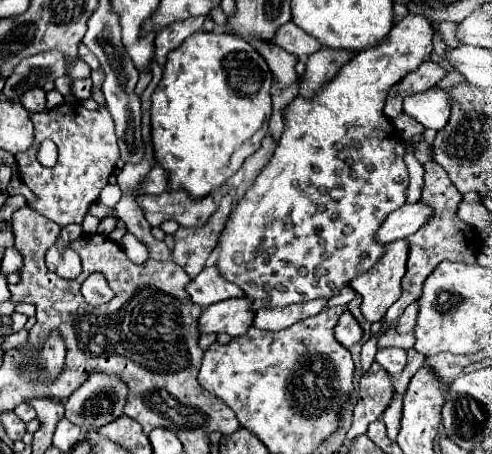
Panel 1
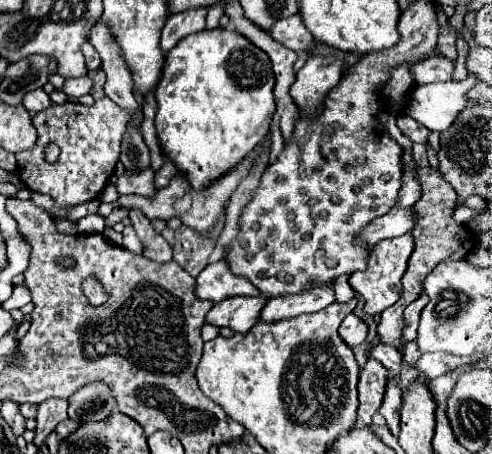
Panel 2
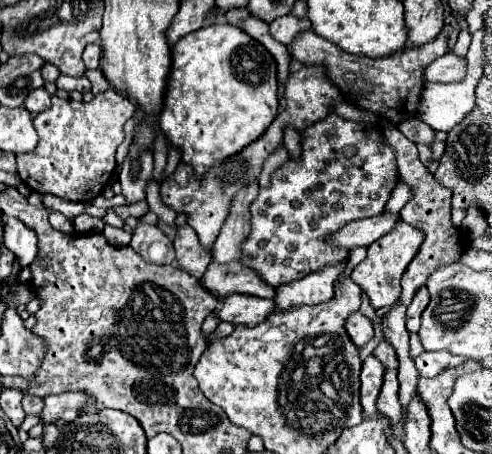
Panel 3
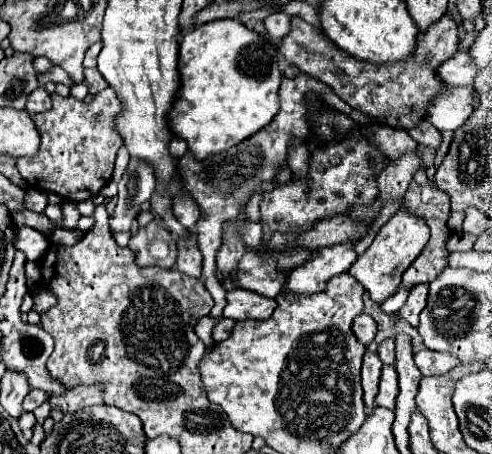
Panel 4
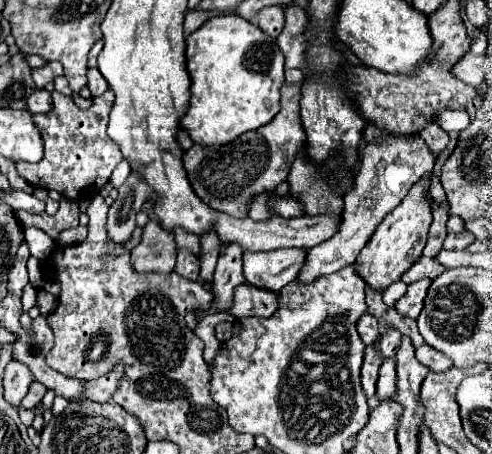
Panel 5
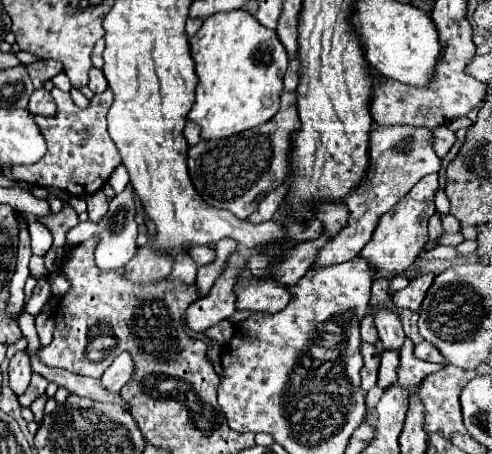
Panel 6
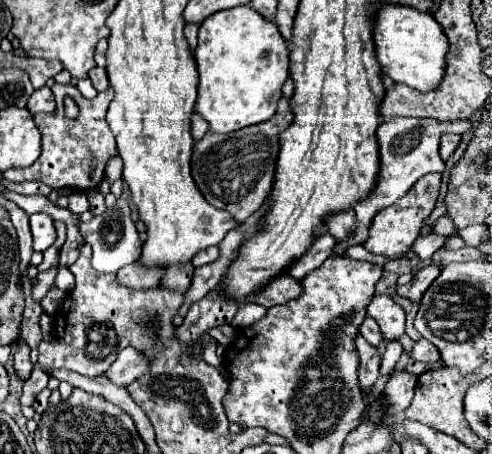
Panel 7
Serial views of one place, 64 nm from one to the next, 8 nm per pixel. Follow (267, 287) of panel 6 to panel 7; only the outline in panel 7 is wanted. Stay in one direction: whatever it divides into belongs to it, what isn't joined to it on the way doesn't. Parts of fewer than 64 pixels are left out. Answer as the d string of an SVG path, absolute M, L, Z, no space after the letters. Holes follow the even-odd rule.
M284 274L284 276L272 280L272 284L268 284L268 288L264 288L264 292L260 292L260 296L256 296L256 304L272 308L276 304L286 304L288 300L298 298L302 292L304 292L302 282L296 278L292 280L292 276Z

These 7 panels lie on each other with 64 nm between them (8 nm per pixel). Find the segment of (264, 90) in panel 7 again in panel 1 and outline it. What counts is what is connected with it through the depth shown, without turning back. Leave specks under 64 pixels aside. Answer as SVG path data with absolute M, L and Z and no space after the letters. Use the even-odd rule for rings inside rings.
M196 32L168 54L162 80L152 94L152 144L158 164L170 170L170 188L184 188L192 198L202 198L238 172L268 134L272 80L264 56L244 38L230 32Z

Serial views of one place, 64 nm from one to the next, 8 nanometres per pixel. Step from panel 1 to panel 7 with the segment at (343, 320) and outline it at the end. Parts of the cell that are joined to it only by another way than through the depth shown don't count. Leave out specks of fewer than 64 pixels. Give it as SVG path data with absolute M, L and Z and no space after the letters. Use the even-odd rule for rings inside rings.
M370 316L362 322L360 332L362 332L362 336L364 336L372 346L378 346L378 344L384 340L384 336L382 336L382 332L380 332L380 326L378 326L376 320L372 320Z

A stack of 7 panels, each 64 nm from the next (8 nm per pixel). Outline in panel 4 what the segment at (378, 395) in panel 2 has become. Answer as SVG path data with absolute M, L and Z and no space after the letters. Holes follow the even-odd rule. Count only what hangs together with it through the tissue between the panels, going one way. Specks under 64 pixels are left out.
M366 352L362 364L362 388L364 388L364 404L368 406L366 408L368 414L372 414L374 396L378 394L380 370L382 370L382 360L376 356L376 352Z

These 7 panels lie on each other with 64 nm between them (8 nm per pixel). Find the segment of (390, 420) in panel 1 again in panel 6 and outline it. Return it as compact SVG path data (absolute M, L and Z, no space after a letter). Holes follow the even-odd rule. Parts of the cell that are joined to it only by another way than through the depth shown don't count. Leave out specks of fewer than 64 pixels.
M384 352L382 354L382 366L380 366L380 376L378 376L378 384L382 388L388 388L390 384L396 382L396 372L398 372L398 352Z

